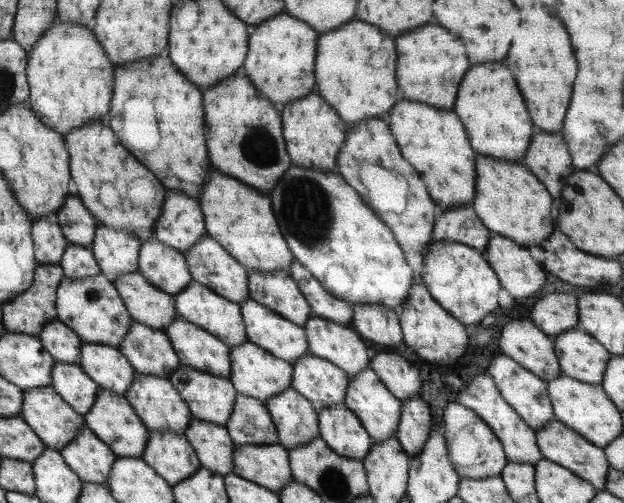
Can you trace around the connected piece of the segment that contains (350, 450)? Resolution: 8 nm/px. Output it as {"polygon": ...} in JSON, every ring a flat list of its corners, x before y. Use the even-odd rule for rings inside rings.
{"polygon":[[344,403,317,410,319,438,336,454,362,461,372,444,367,431]]}

